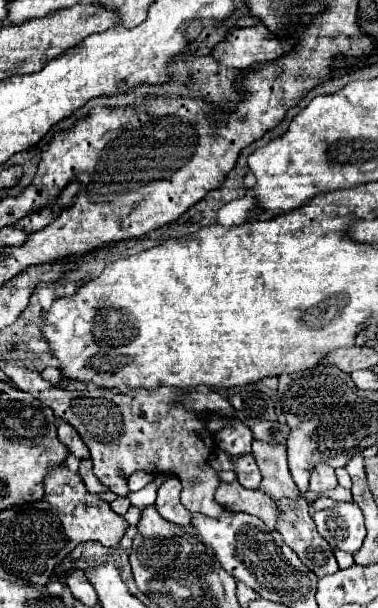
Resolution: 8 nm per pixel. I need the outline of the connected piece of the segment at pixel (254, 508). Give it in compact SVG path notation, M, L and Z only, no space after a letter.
M220 483L214 501L230 511L240 511L262 519L270 529L274 529L278 519L278 503L258 489L244 489L240 483Z

